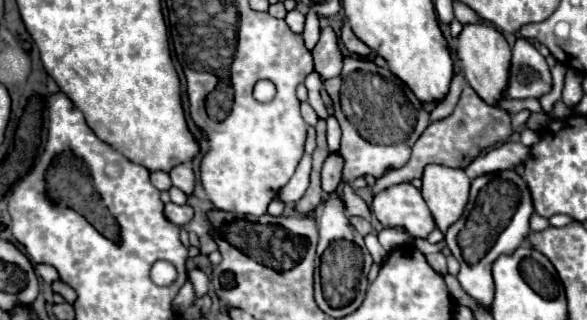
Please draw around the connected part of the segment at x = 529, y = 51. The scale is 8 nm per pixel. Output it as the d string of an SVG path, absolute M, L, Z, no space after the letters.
M524 37L516 39L512 47L510 61L510 79L504 91L506 97L526 99L526 97L542 97L552 87L550 69L546 59L538 53L538 49L526 41Z

